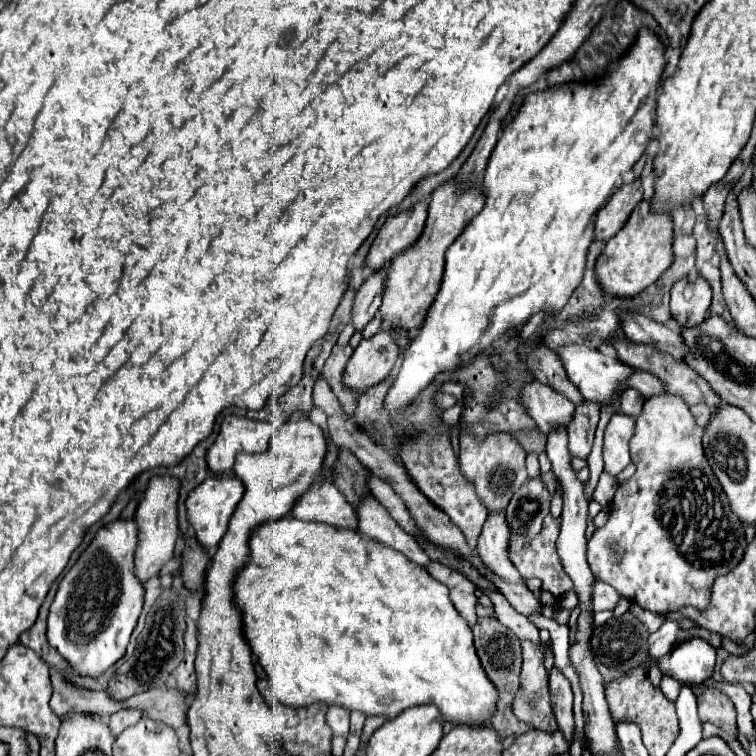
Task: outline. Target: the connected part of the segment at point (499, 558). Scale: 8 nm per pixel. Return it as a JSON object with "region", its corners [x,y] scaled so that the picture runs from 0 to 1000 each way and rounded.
{"region":[[[647,677],[634,706],[631,730],[644,751],[649,751],[649,757],[655,757],[657,762],[665,762],[665,767],[694,770],[687,757],[681,757],[681,751],[671,746],[671,709],[673,696],[668,688],[668,677]]]}

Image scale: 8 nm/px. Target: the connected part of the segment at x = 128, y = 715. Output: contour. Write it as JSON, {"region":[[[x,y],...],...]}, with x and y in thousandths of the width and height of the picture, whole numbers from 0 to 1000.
{"region":[[[163,937],[147,947],[144,963],[152,974],[157,974],[157,968],[163,968],[163,963],[179,958],[184,950],[187,950],[187,942],[181,937]]]}

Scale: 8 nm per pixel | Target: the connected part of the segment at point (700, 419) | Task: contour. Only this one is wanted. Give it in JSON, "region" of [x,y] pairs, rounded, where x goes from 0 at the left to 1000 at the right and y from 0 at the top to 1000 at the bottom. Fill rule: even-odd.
{"region":[[[925,532],[925,534],[914,537],[914,545],[917,545],[917,550],[919,550],[919,556],[922,556],[925,563],[935,561],[935,556],[940,553],[940,542],[938,542],[938,537],[933,532]]]}

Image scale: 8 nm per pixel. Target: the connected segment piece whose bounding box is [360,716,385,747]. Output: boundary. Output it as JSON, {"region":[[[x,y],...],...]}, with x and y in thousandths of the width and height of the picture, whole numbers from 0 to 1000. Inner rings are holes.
{"region":[[[489,947],[484,950],[480,968],[476,975],[478,984],[480,984],[481,988],[487,984],[493,968],[496,968],[496,966],[499,966],[508,954],[509,951],[504,947]]]}

